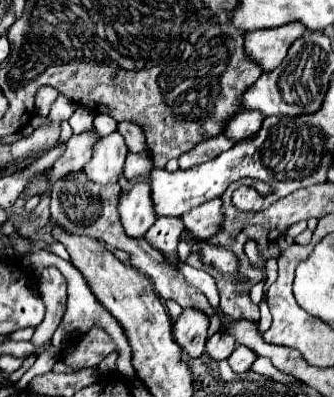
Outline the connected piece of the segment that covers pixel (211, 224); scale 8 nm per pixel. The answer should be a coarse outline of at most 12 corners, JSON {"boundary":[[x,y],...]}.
{"boundary":[[207,201],[181,219],[211,239],[223,229],[223,203]]}

